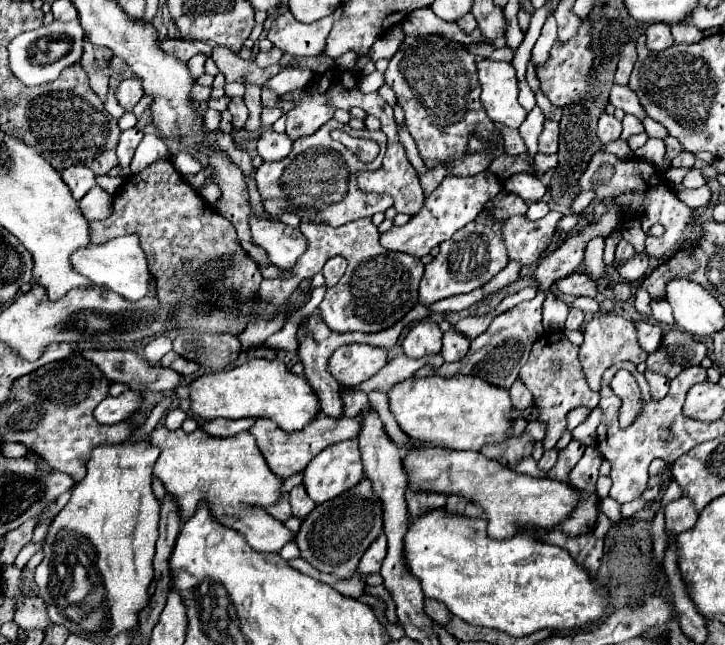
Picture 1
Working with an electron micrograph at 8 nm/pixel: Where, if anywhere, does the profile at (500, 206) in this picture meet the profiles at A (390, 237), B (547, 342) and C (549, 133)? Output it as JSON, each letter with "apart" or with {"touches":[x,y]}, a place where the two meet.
{"A":{"touches":[492,197]},"B":"apart","C":"apart"}

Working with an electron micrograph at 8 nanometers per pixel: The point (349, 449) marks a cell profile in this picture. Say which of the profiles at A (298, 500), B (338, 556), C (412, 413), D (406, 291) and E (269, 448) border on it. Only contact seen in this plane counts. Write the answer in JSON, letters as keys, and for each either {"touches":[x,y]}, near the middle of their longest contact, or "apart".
{"A":{"touches":[308,494]},"B":{"touches":[342,493]},"C":"apart","D":"apart","E":{"touches":[326,447]}}

